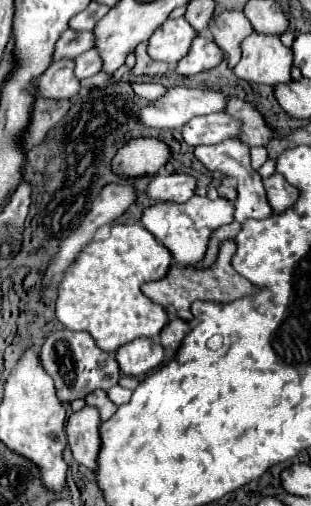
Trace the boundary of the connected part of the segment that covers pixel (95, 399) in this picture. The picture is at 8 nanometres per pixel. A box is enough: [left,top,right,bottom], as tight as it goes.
[85,390,117,422]

